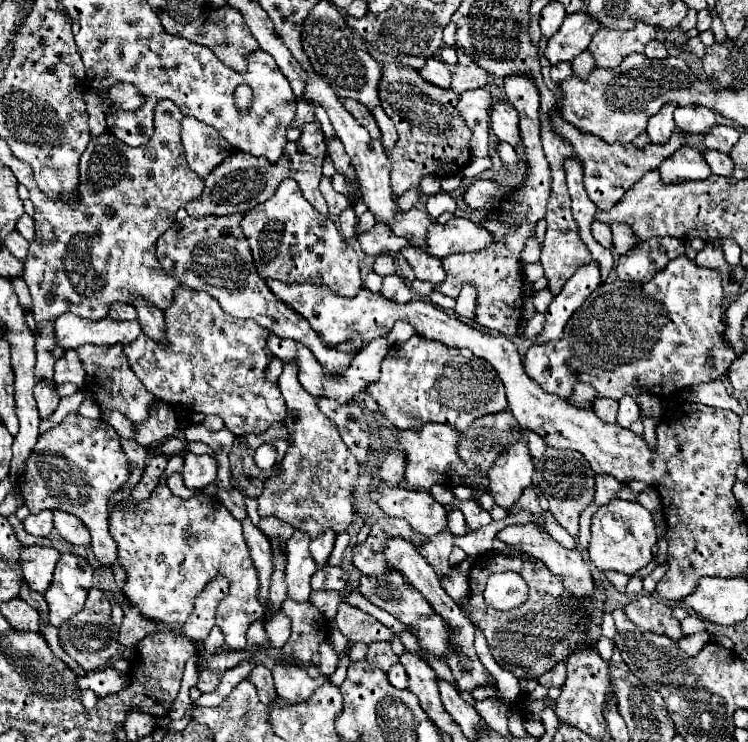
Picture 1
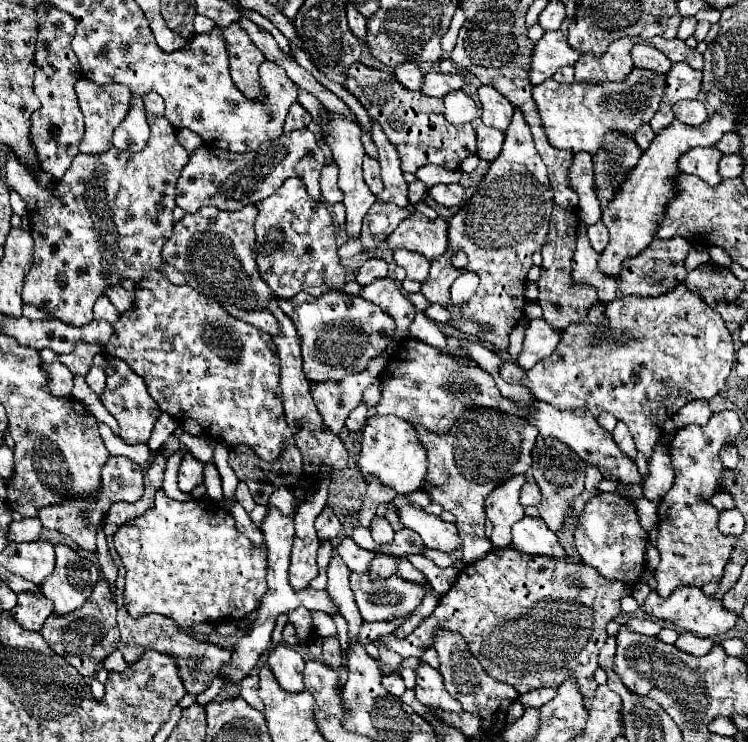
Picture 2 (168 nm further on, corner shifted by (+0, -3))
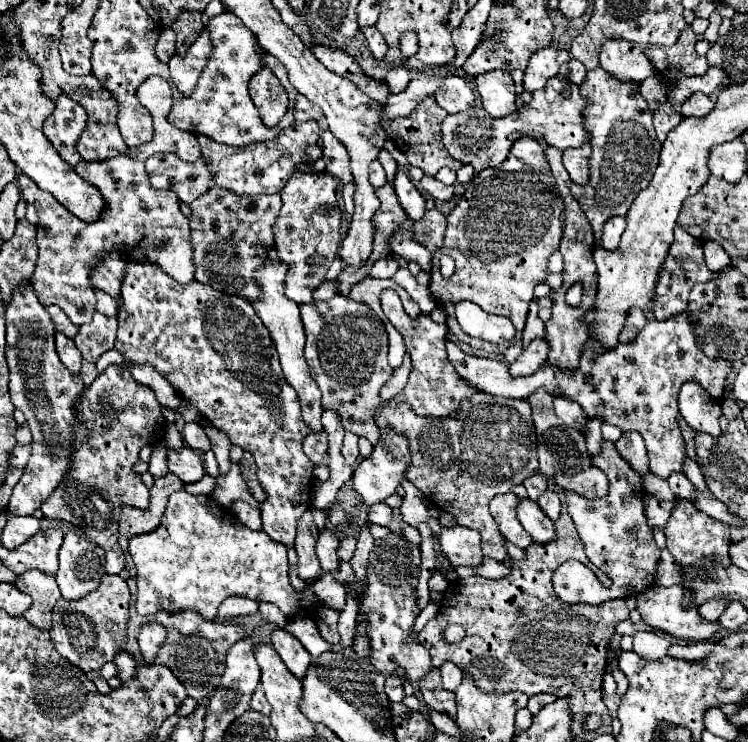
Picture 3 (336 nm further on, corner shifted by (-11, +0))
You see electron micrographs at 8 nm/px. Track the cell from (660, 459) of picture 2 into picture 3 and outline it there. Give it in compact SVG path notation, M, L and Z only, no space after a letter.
M673 474L669 480L669 488L673 490L673 494L677 496L677 498L691 498L691 494L693 494L693 484L687 480L687 476L685 474Z

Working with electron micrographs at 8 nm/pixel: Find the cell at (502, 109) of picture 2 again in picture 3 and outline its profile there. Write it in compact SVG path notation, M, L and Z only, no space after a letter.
M495 70L475 76L475 88L481 94L483 108L493 116L501 118L517 110L515 106L515 84L509 72Z

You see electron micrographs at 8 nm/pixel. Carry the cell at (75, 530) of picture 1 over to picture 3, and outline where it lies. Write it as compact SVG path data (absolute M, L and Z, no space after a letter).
M109 366L101 372L75 402L75 414L79 428L73 432L71 470L67 470L51 498L43 502L41 512L45 518L67 520L83 530L91 542L105 548L105 572L119 574L125 568L125 556L117 542L119 514L125 502L135 502L135 508L149 506L149 490L131 466L139 462L141 446L161 440L167 422L155 392L135 382L123 366Z

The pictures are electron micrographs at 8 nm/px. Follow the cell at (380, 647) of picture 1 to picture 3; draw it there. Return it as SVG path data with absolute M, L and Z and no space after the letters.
M429 602L429 604L421 610L421 614L419 614L417 622L415 622L415 634L419 634L419 632L423 630L423 626L425 626L431 618L435 618L437 612L439 612L439 602Z

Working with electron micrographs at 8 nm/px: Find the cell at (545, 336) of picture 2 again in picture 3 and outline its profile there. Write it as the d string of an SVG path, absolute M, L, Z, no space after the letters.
M537 340L537 342L531 342L529 346L523 348L521 356L509 364L509 374L511 376L531 376L539 370L541 362L547 360L547 342L545 340Z

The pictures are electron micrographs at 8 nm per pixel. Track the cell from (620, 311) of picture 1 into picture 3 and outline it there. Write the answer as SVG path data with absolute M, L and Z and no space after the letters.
M679 314L665 322L649 320L649 328L643 328L635 342L619 344L611 354L595 354L595 350L587 350L585 346L581 366L575 374L563 374L563 370L555 370L547 364L527 378L511 378L505 362L469 356L451 340L447 342L447 352L455 372L479 392L505 398L527 398L527 394L533 394L541 386L553 396L561 390L565 396L581 404L589 418L603 418L607 424L613 424L623 432L639 432L647 444L649 470L663 480L667 480L673 472L683 472L683 464L687 460L685 442L677 426L677 396L681 384L695 380L717 400L725 390L725 376L731 372L729 362L711 360L701 354L699 340L695 338L687 314Z

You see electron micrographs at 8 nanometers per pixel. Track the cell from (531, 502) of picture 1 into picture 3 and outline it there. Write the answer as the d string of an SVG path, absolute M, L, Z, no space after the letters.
M535 472L533 476L529 476L529 478L523 480L523 486L525 486L525 490L527 490L527 496L529 496L531 500L537 500L537 496L547 490L547 480L543 478L543 474Z

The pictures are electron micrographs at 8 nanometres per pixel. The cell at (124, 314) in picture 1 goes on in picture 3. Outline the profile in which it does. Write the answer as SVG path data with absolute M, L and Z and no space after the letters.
M95 290L95 296L97 296L97 304L95 304L95 310L105 314L105 316L117 316L117 302L109 296L109 294L103 294L101 290Z

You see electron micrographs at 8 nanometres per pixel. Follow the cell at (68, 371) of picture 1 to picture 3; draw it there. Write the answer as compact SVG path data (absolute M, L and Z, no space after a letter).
M95 312L93 320L79 328L79 334L75 336L75 344L85 360L97 362L97 358L103 352L113 348L115 338L117 338L117 318L107 318Z

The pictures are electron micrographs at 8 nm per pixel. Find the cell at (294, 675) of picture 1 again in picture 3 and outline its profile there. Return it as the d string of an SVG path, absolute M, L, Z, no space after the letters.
M283 628L273 630L271 644L277 650L277 654L281 656L281 660L285 662L285 666L289 668L289 672L301 680L311 662L311 654L303 648L303 644L297 638L293 638L291 634L287 634L287 630L283 630Z

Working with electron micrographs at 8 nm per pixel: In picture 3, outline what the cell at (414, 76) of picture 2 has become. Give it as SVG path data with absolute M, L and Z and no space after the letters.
M397 66L397 68L391 68L385 76L385 84L389 86L389 90L395 94L395 92L401 92L405 90L405 86L409 84L409 70L405 66Z

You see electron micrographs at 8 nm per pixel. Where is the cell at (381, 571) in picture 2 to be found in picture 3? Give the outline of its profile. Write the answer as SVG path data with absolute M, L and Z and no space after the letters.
M393 534L389 538L377 538L375 546L367 560L367 594L359 608L361 618L367 620L369 636L369 660L379 672L395 672L399 666L405 668L405 674L411 682L417 682L431 670L431 656L427 648L419 644L413 634L415 618L419 616L417 606L417 578L421 570L419 546L411 544L405 536Z

